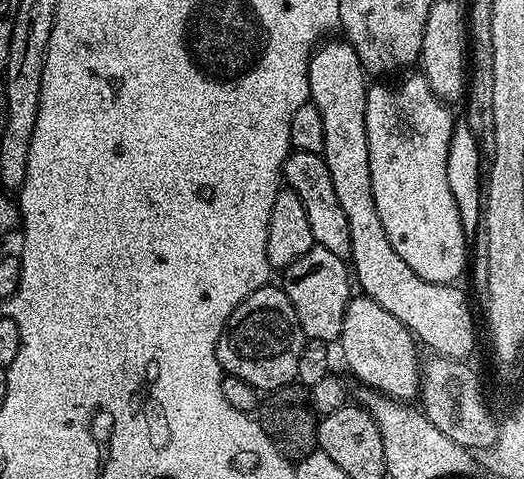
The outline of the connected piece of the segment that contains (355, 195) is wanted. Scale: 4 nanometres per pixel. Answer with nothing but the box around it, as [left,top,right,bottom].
[308,38,474,358]

